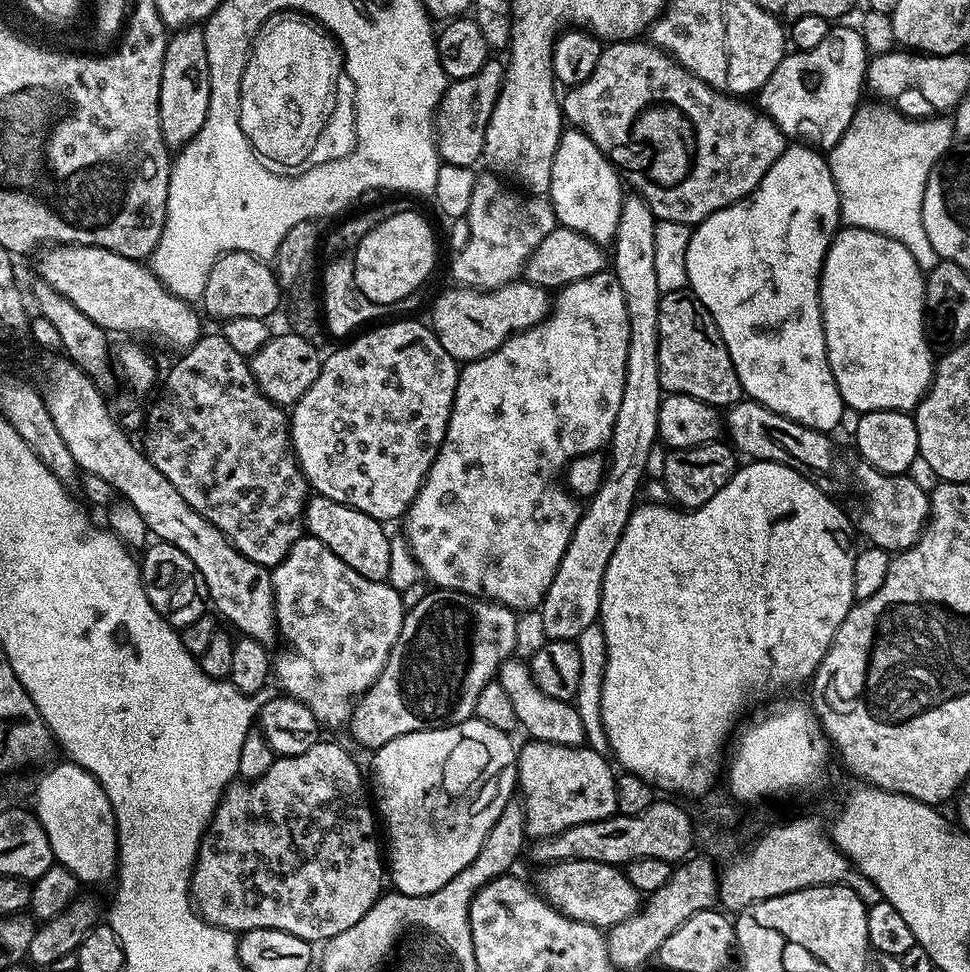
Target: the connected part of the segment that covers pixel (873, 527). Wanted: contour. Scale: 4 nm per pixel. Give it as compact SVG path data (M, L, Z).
M861 463L856 472L856 480L864 491L864 513L858 520L858 528L864 531L864 536L873 548L881 548L889 554L904 552L914 547L924 532L924 526L928 523L930 511L930 496L924 492L917 483L912 482L906 474L891 476L885 472L879 472L877 468Z

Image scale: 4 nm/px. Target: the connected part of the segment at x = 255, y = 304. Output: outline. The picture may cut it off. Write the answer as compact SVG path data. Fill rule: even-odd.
M223 252L206 278L203 311L217 316L220 322L230 318L268 318L280 304L280 293L282 287L271 263L248 252Z

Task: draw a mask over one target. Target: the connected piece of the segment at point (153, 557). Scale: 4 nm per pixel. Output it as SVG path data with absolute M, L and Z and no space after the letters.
M163 542L149 543L143 549L139 565L146 598L150 598L154 610L158 610L158 614L162 614L162 618L166 618L166 622L170 622L173 628L185 628L187 624L194 622L194 618L205 615L210 604L206 582L202 574L198 574L198 566L194 566L194 562L190 562L190 558L186 558L186 554L178 550L178 546Z

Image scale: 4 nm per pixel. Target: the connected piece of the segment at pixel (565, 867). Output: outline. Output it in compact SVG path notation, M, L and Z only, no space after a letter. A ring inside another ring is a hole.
M567 860L561 864L541 867L539 872L540 877L534 880L534 884L540 895L562 914L578 922L593 924L595 928L612 928L618 922L636 915L642 907L641 892L630 882L627 871L621 870L617 865Z

